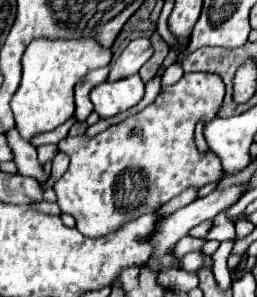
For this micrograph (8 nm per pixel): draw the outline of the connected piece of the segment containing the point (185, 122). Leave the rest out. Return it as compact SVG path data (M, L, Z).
M185 73L175 85L163 87L161 93L157 95L157 99L155 99L151 105L147 105L143 111L139 111L139 113L123 119L123 121L117 123L117 125L107 127L107 129L105 129L103 133L99 133L97 137L93 137L93 139L87 139L87 137L65 137L63 141L59 141L59 151L65 151L65 153L71 157L69 169L67 169L65 175L53 185L53 189L55 189L55 193L57 193L57 205L61 207L61 213L73 215L75 221L77 221L77 229L79 229L83 235L87 235L87 237L101 237L101 235L107 235L107 233L115 231L115 229L121 227L123 223L137 219L137 217L143 215L143 213L153 213L157 207L161 207L163 203L167 203L169 199L173 199L173 197L179 195L179 193L183 193L183 191L189 189L189 187L197 187L197 189L199 189L199 187L205 187L205 185L209 185L209 183L219 181L219 179L223 177L223 165L221 165L219 157L215 157L215 153L209 153L209 151L203 153L203 151L199 151L199 147L197 147L197 143L195 143L195 127L197 127L199 121L205 125L207 121L211 121L211 119L215 119L215 117L219 115L219 109L221 109L221 105L223 105L223 97L225 97L225 85L223 85L223 79L221 79L217 73Z

